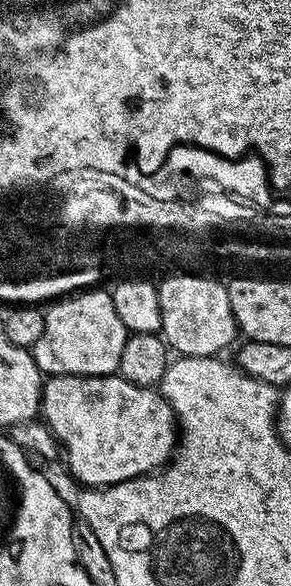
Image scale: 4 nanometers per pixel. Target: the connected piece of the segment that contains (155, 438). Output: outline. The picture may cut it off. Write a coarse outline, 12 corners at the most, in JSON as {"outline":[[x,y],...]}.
{"outline":[[49,376],[40,417],[85,488],[160,471],[179,423],[156,389]]}

